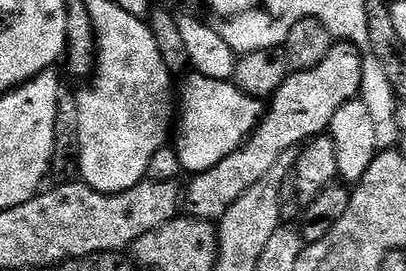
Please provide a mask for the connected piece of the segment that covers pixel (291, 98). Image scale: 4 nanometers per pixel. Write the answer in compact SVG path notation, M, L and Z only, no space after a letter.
M347 40L333 41L330 53L322 64L309 70L298 70L273 94L270 105L256 126L256 130L232 154L226 156L216 167L197 173L186 186L186 202L192 205L191 217L201 220L219 220L244 193L274 164L278 156L287 150L296 150L312 138L319 138L331 127L334 112L350 100L360 97L362 88L362 56L357 43Z

